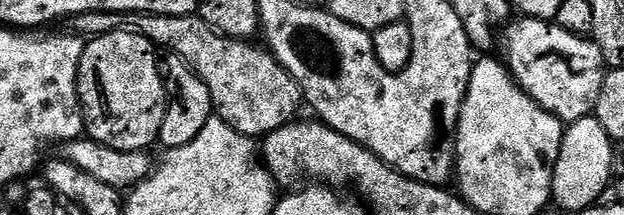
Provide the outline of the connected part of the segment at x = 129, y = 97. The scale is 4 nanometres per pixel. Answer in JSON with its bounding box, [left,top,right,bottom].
[79,30,169,152]

